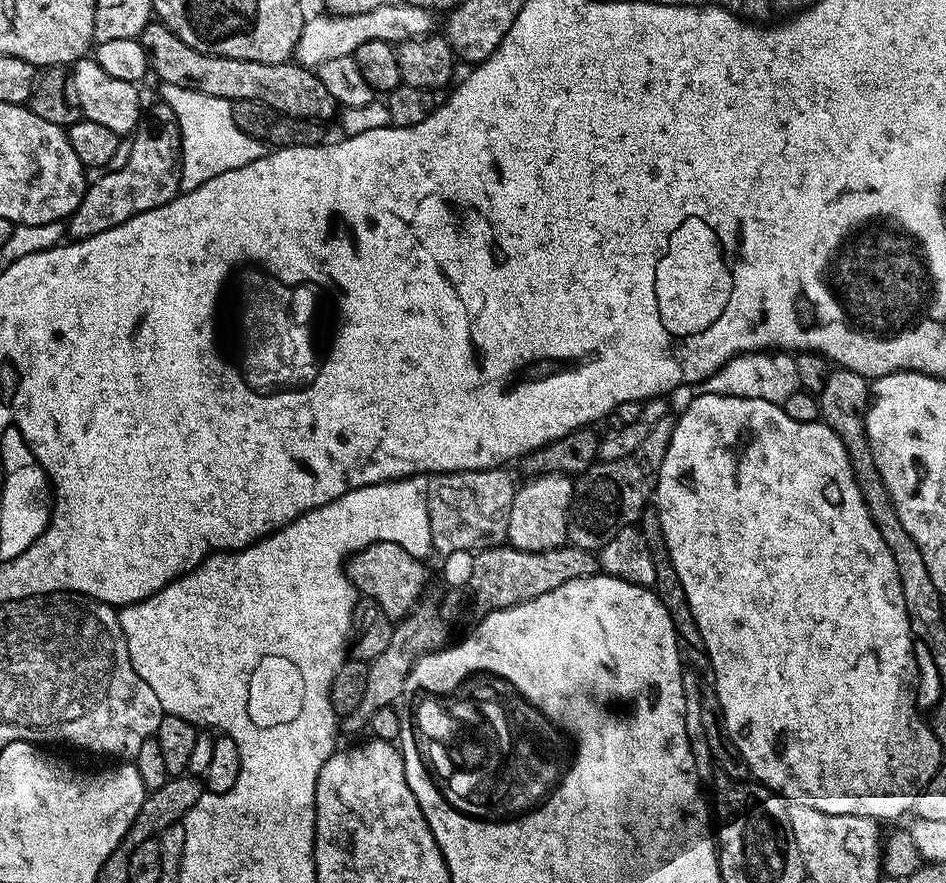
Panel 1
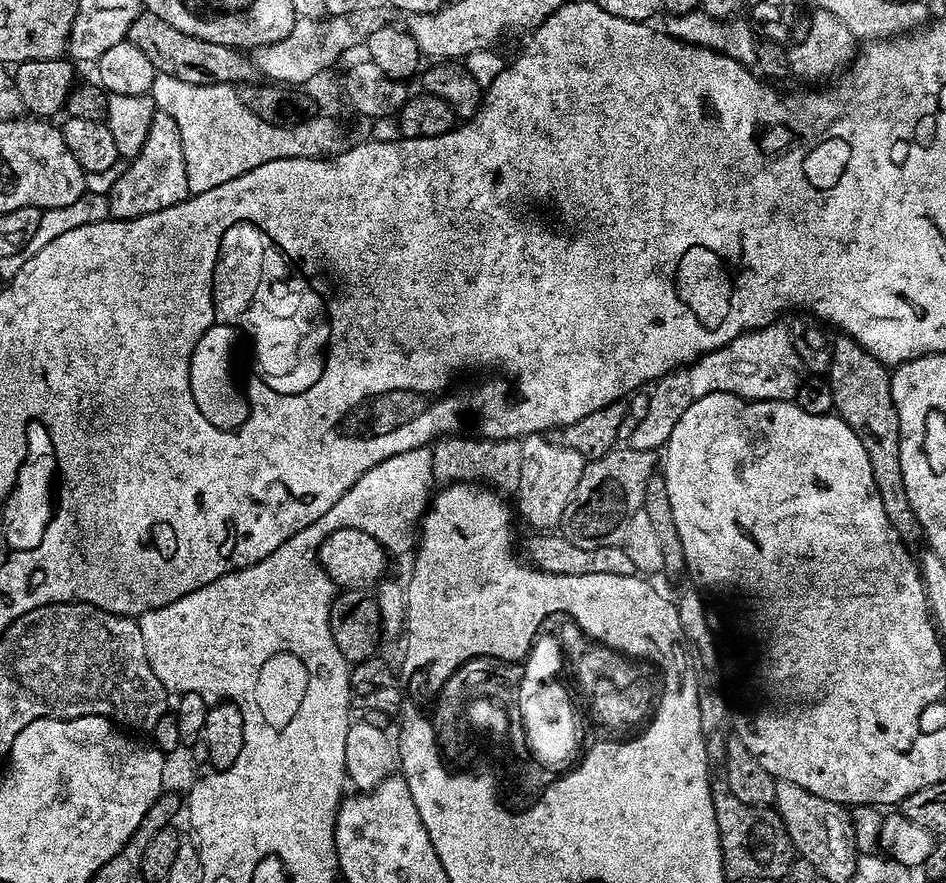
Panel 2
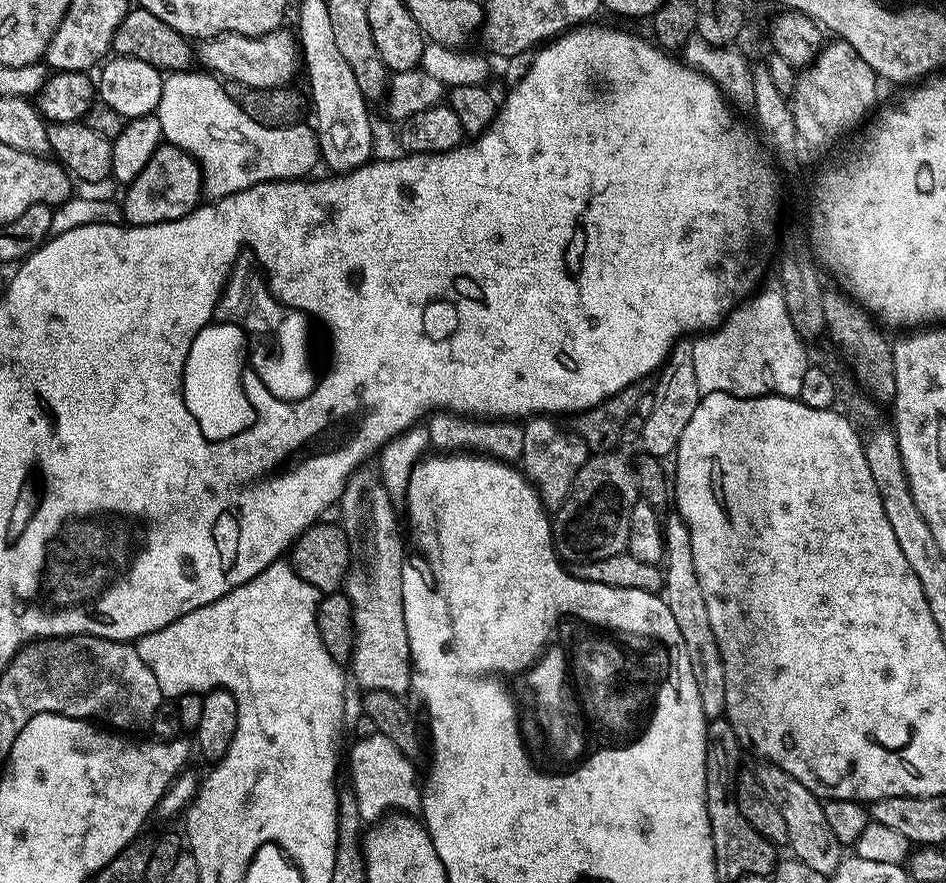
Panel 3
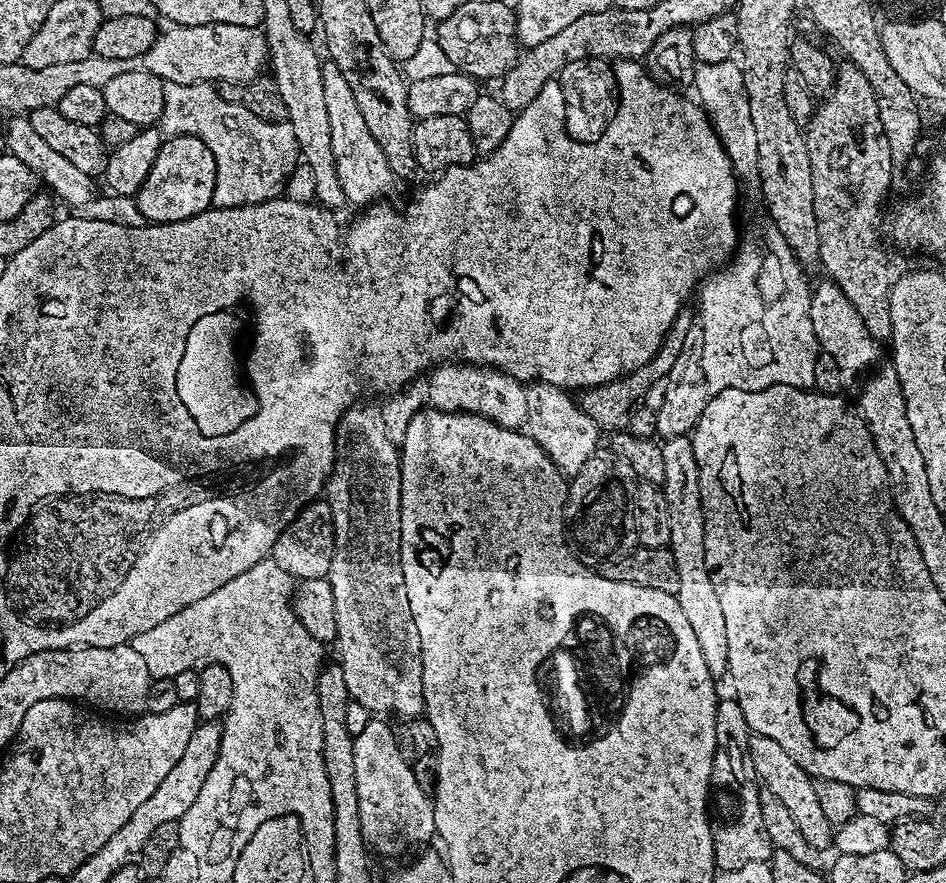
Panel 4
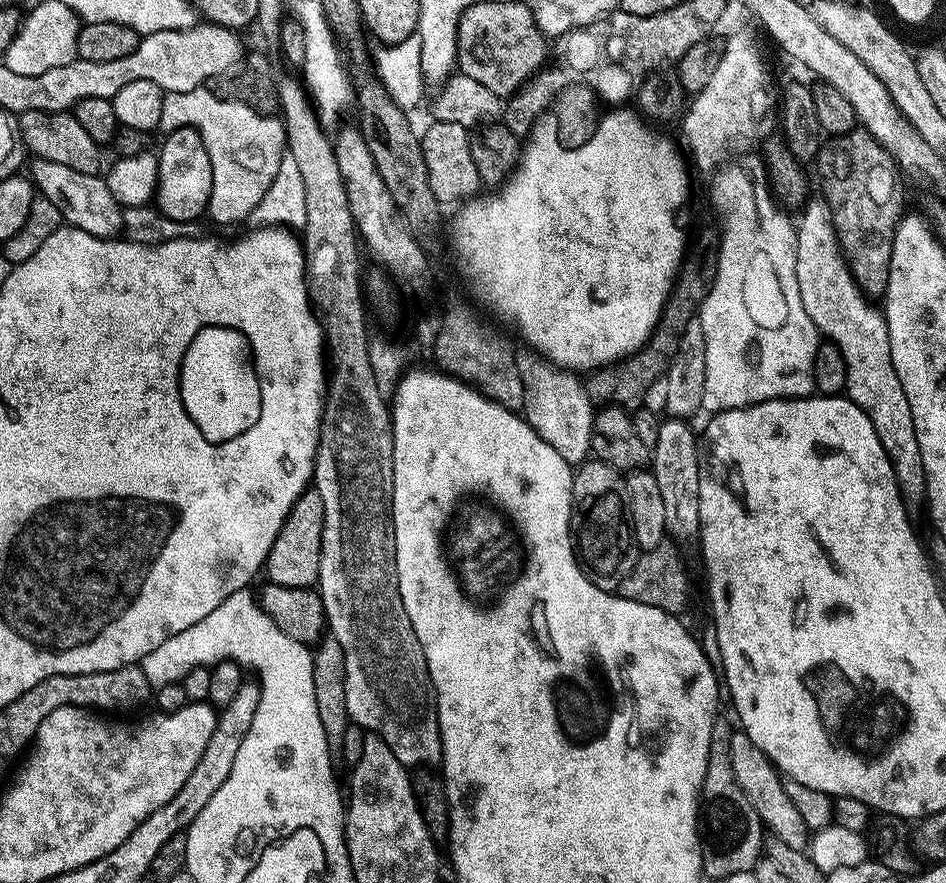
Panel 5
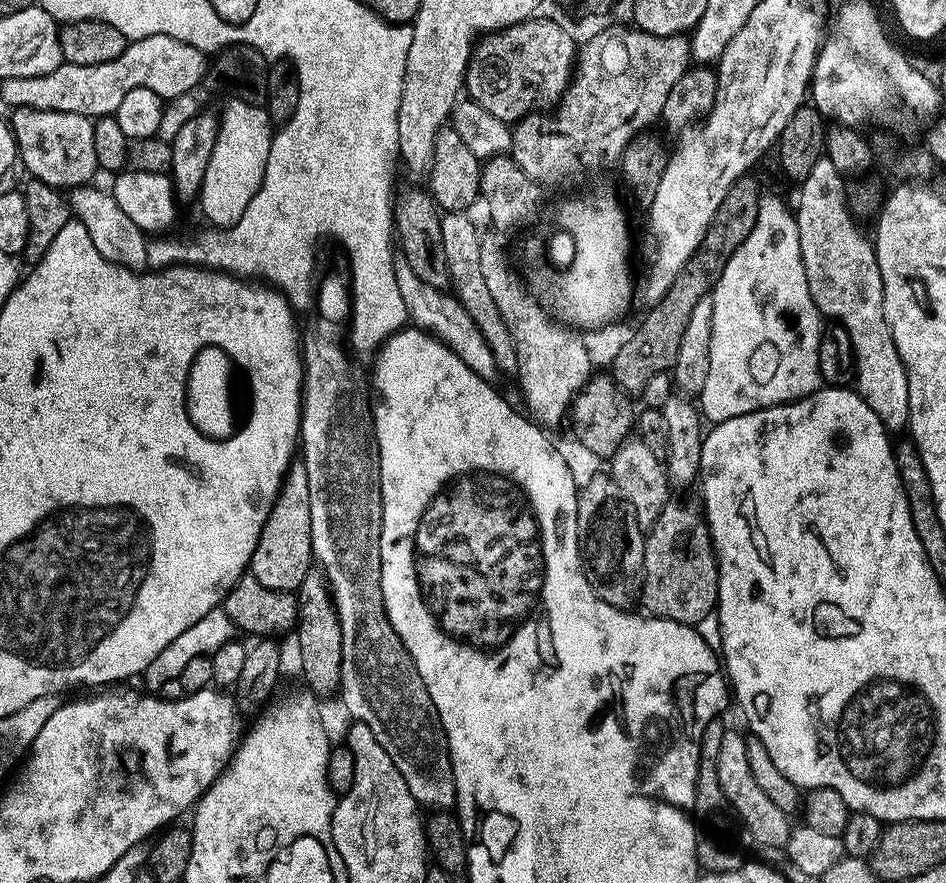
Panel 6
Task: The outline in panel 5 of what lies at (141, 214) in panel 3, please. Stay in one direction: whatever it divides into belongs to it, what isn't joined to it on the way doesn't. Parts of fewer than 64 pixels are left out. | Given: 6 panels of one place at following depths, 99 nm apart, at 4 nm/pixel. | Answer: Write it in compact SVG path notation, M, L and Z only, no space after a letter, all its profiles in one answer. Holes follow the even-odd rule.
M185 127L163 137L164 145L158 148L158 178L154 207L161 216L171 220L189 222L203 217L208 211L210 194L214 186L214 170L210 166L210 154L206 154L206 142L198 130Z

